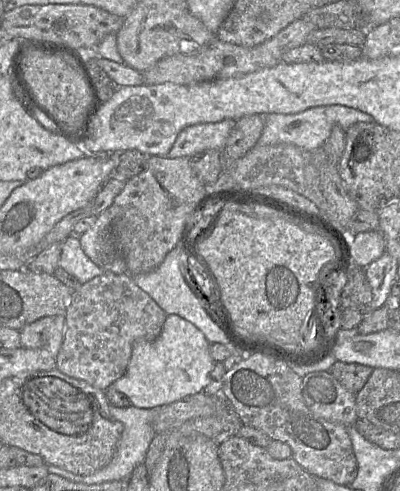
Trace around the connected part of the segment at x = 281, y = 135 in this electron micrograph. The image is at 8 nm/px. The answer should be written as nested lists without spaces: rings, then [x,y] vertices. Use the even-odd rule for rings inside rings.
[[[328,105],[309,108],[296,114],[261,114],[264,116],[264,129],[255,146],[271,146],[277,144],[292,144],[307,151],[314,151],[324,145],[330,137],[334,126],[340,126],[345,131],[356,123],[371,123],[374,119],[371,115],[360,110],[343,105]]]

